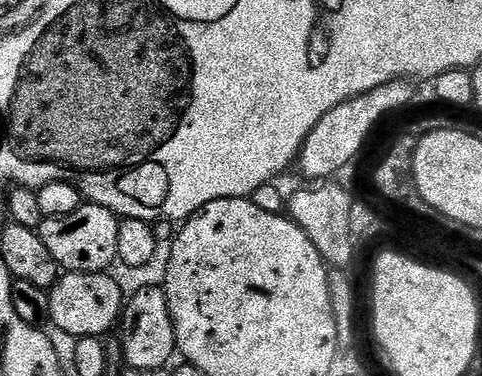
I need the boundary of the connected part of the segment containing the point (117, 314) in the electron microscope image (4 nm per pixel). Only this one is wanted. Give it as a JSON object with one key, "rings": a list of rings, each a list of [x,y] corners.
{"rings":[[[71,272],[61,273],[60,279],[52,285],[48,291],[50,296],[51,325],[57,326],[64,334],[69,334],[72,340],[77,338],[104,338],[108,333],[117,329],[118,323],[124,312],[126,301],[126,290],[123,290],[114,279],[111,273],[103,274],[73,274]]]}

